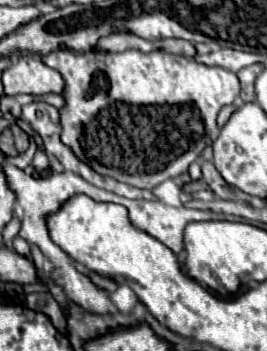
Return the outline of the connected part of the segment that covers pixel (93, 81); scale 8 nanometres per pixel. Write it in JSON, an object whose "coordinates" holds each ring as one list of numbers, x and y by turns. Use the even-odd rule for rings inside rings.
{"coordinates":[[61,48,41,56,41,60,49,68,57,70,65,80,65,104,59,110,61,142,97,174,145,190,151,190,161,182,187,172,189,164,199,158,203,148,211,146,217,138,219,128,215,124,215,118,219,110,225,104,233,104,239,96,239,80,233,72,225,68,209,68,193,58,175,56,163,50,149,54,143,54,139,50,111,54,103,50,75,52],[143,106,149,106,149,112,139,112,139,108]]}

